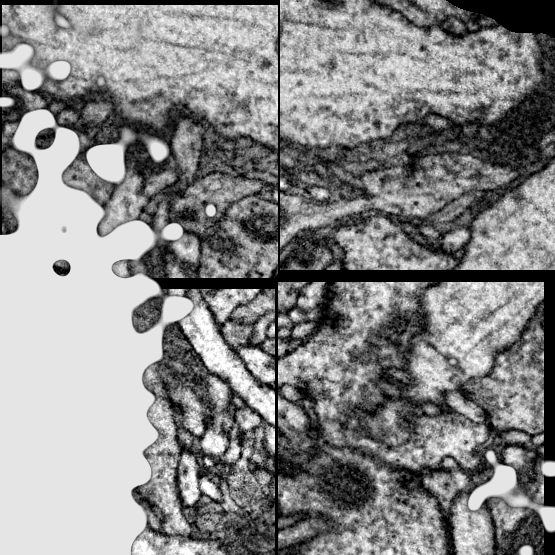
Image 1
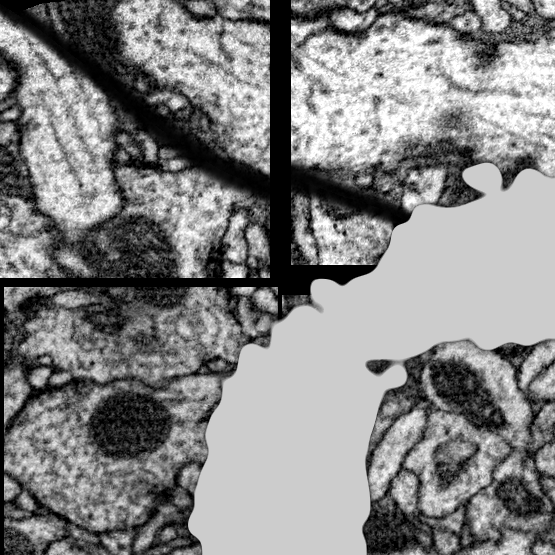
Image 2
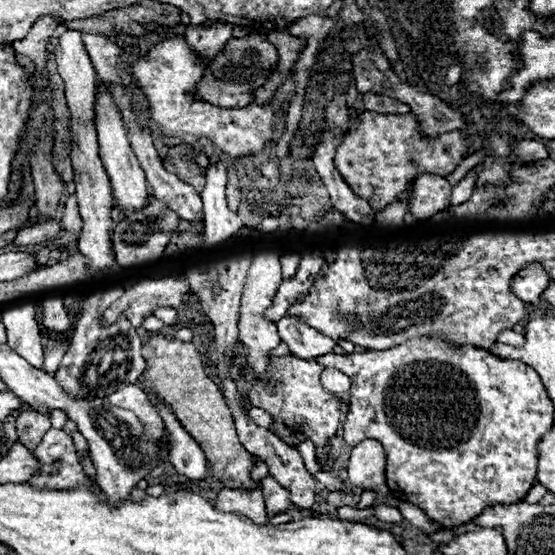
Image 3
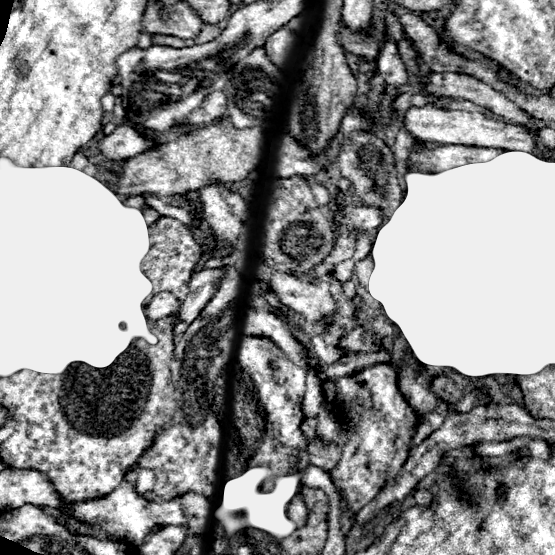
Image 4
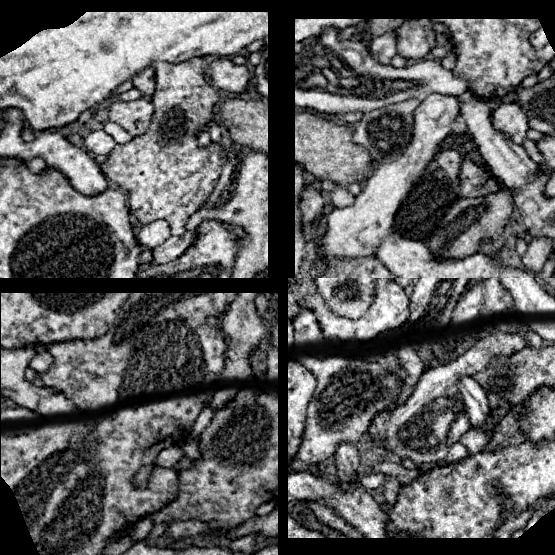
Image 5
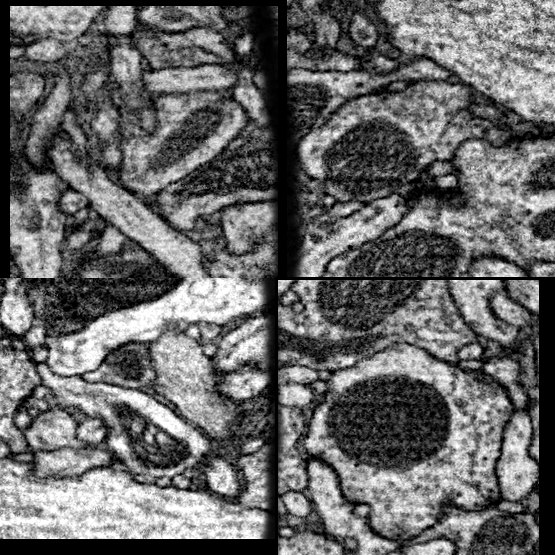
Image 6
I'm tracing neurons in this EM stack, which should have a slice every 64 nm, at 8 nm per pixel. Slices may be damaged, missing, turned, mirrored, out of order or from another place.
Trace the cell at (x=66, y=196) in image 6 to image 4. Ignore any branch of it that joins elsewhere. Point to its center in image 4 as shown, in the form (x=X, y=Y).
(x=389, y=67)

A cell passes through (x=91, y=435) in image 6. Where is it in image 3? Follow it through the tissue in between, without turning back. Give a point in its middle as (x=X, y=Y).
(x=60, y=470)

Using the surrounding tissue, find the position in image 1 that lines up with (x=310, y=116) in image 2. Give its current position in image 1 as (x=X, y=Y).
(x=320, y=89)

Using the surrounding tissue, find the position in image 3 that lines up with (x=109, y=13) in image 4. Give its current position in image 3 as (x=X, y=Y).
(x=72, y=512)

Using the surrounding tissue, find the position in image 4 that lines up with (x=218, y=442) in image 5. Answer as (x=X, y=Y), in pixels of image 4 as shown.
(x=332, y=436)

